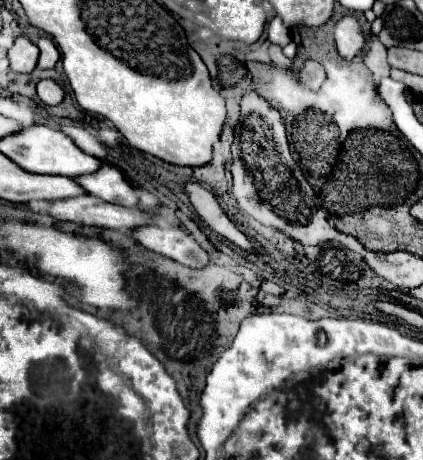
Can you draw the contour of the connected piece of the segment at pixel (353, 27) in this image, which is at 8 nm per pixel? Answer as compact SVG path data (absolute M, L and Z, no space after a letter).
M346 15L334 26L334 41L338 53L346 60L352 60L364 48L364 36L360 24L352 15Z

